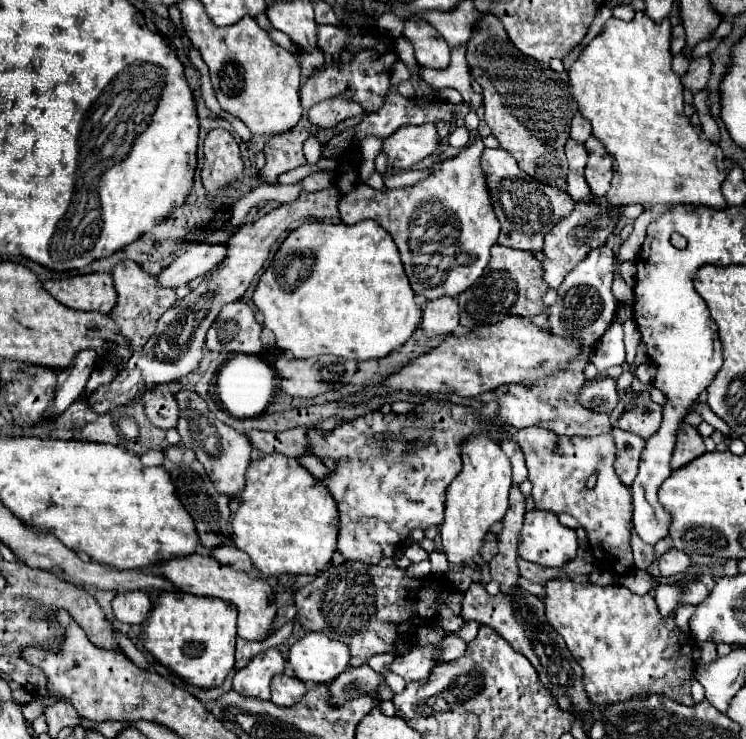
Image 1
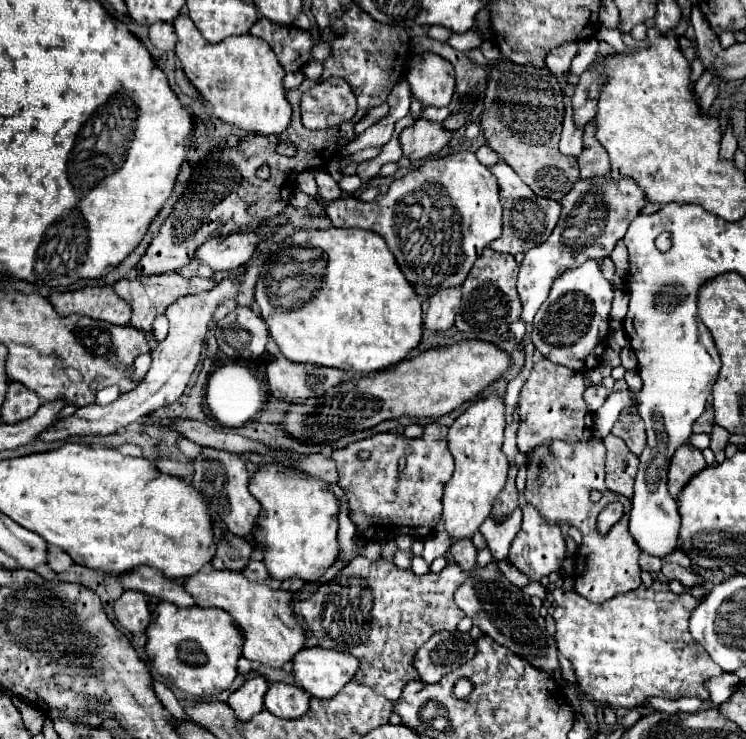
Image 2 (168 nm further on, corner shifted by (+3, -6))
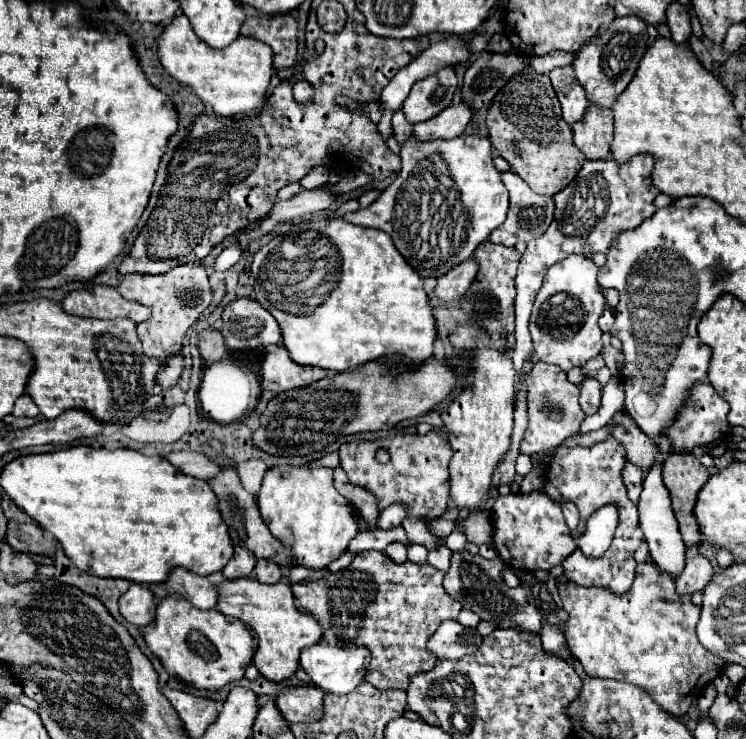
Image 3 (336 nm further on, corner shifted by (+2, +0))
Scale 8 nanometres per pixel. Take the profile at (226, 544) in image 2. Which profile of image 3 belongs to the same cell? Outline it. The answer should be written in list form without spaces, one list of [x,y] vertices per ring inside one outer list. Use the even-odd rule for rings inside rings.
[[[235,546],[235,554],[229,560],[229,564],[223,568],[223,576],[225,578],[241,578],[241,576],[249,576],[253,572],[255,566],[255,554],[251,554],[247,548]]]

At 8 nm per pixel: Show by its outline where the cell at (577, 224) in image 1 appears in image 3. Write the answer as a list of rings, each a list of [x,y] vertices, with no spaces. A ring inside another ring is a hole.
[[[649,154],[633,156],[629,162],[619,164],[615,160],[587,160],[579,170],[577,178],[565,190],[553,196],[555,200],[555,220],[543,236],[527,244],[517,270],[517,298],[515,298],[515,348],[509,352],[517,378],[515,390],[521,390],[521,374],[525,362],[535,360],[533,340],[529,334],[529,314],[537,292],[543,284],[547,270],[571,254],[591,256],[595,252],[609,252],[613,240],[629,228],[639,226],[643,218],[649,218],[657,208],[653,206],[659,190],[651,186],[653,158]]]

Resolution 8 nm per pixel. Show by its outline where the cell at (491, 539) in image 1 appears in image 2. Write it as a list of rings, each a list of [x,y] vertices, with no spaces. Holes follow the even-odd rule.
[[[458,540],[458,544],[452,544],[452,548],[450,548],[452,560],[462,570],[470,570],[472,566],[476,566],[476,554],[478,554],[478,550],[474,548],[472,540]]]

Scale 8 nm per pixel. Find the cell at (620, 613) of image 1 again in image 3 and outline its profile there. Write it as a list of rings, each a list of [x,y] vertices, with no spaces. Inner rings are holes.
[[[647,562],[643,566],[637,566],[635,584],[627,594],[611,594],[609,590],[595,590],[595,588],[583,588],[575,586],[573,582],[565,584],[569,588],[567,596],[569,600],[563,602],[565,612],[569,618],[563,622],[555,618],[555,614],[549,614],[547,620],[555,624],[567,640],[567,646],[571,654],[581,662],[583,670],[593,678],[613,678],[627,684],[635,684],[643,688],[651,698],[669,714],[681,716],[689,710],[693,692],[703,678],[703,682],[711,682],[715,676],[711,674],[711,664],[721,664],[719,656],[713,656],[709,650],[705,650],[695,634],[695,624],[699,620],[699,606],[691,602],[691,596],[679,596],[675,590],[675,582],[671,574],[661,572],[655,564]]]

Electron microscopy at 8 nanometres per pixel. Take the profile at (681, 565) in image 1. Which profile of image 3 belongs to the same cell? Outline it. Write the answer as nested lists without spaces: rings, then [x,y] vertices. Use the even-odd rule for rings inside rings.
[[[697,554],[693,558],[687,558],[685,570],[675,578],[679,594],[693,594],[697,590],[703,590],[713,578],[713,566],[711,562]]]

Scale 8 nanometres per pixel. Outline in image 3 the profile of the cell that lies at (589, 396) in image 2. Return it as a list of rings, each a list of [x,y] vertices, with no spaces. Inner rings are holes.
[[[585,378],[581,382],[579,404],[581,404],[585,414],[595,414],[599,410],[599,406],[601,406],[601,392],[603,392],[603,386],[595,378]]]

